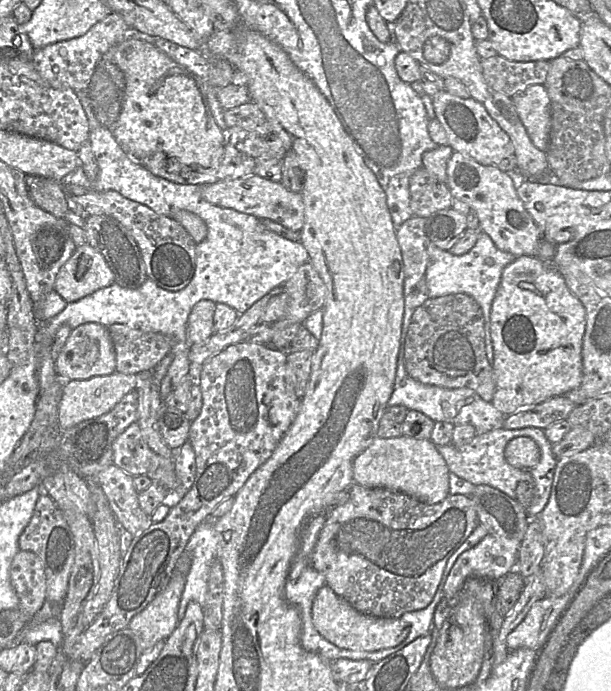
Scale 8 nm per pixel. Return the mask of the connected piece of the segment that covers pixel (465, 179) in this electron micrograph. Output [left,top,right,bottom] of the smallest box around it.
[446,152,541,256]

